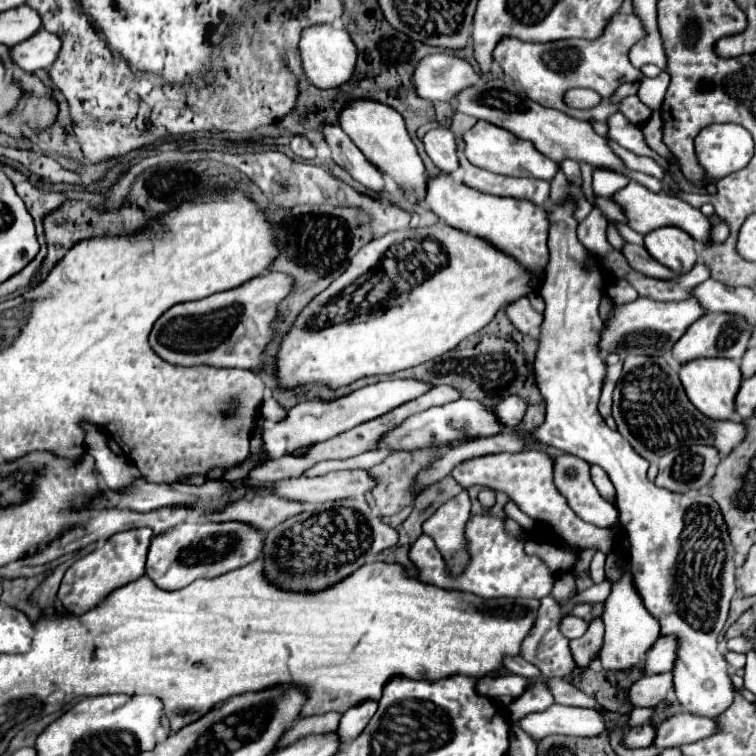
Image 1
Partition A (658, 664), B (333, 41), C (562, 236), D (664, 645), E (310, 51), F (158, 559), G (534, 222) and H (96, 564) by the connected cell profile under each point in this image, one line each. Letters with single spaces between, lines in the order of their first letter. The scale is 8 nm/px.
A D
B E
C
F
G
H

